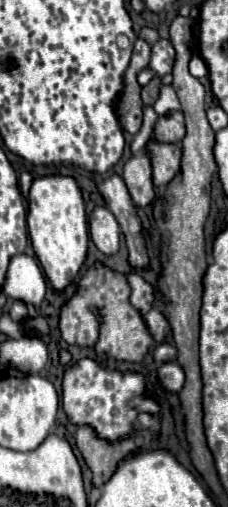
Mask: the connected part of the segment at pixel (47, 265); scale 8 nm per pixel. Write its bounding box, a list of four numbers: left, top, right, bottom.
[27,176,87,292]

